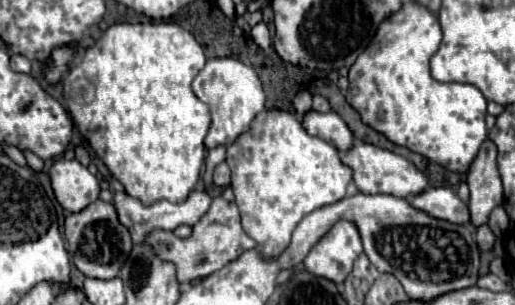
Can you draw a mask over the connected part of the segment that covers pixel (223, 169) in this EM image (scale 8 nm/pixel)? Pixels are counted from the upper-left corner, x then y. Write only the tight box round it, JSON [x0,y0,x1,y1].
[213,163,231,187]

